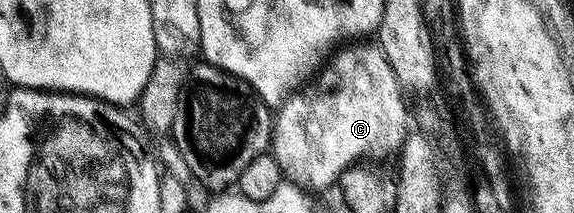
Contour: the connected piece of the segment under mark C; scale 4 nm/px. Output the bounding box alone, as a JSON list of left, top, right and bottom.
[269,44,409,170]

